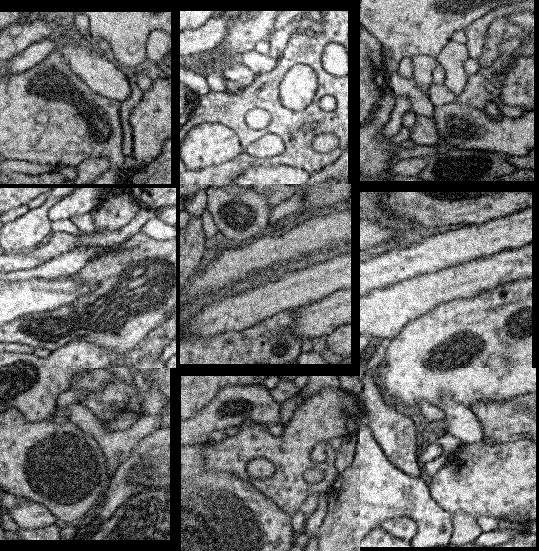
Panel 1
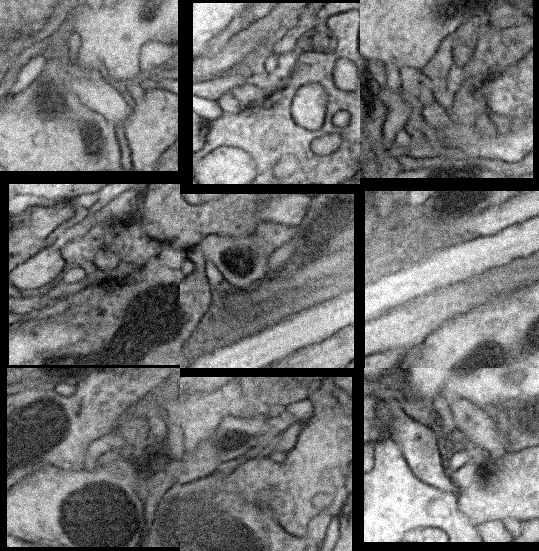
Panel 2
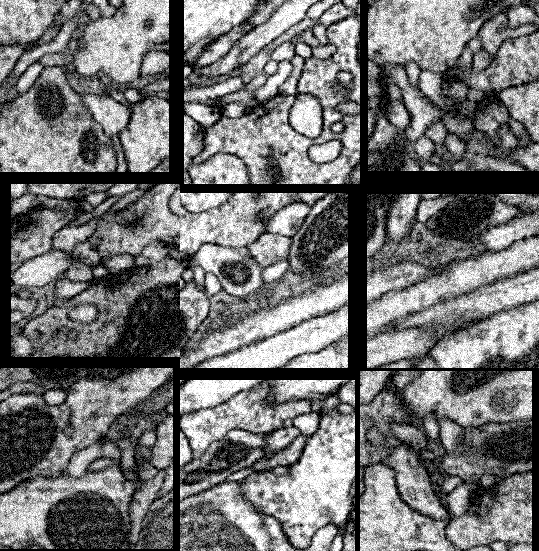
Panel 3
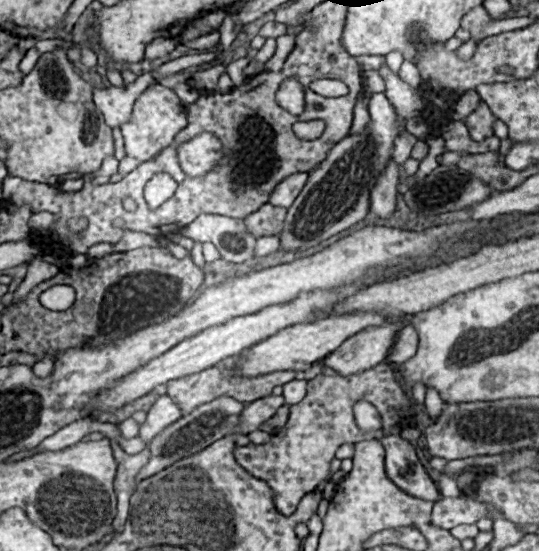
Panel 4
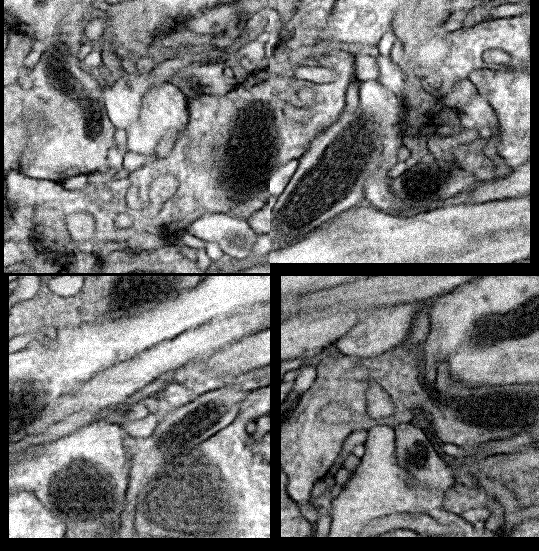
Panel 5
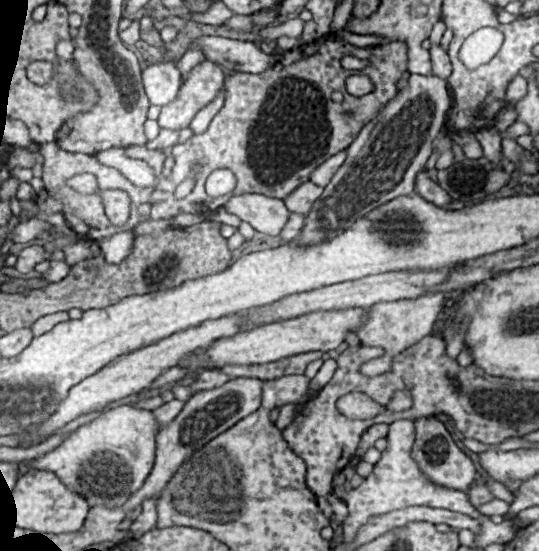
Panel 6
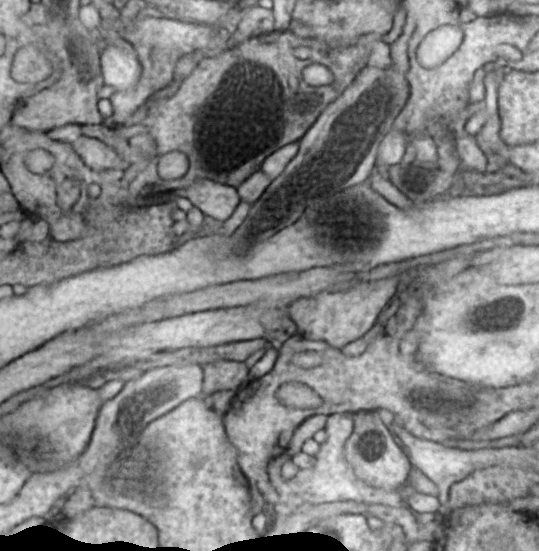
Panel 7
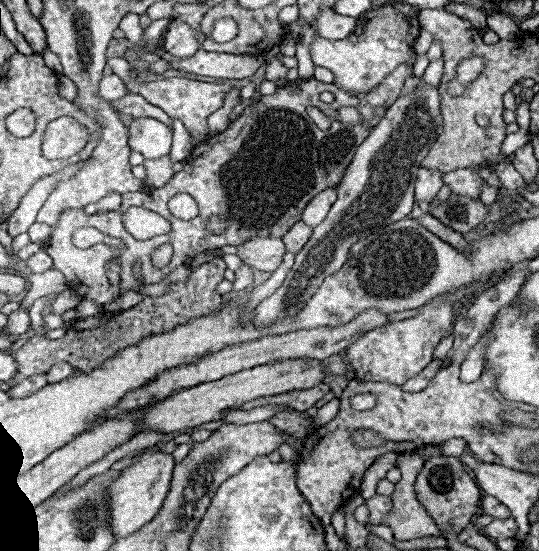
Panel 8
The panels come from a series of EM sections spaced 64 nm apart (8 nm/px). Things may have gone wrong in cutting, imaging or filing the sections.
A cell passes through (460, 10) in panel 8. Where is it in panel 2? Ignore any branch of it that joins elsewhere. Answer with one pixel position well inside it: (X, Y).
(465, 40)

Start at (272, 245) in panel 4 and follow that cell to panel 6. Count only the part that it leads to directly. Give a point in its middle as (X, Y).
(294, 225)

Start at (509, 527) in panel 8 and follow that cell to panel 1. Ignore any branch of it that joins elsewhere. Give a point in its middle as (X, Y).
(465, 530)

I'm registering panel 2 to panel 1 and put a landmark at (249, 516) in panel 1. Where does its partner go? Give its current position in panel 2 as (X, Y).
(261, 546)

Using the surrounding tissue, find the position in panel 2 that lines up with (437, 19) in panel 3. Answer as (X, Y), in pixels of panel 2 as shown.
(415, 14)

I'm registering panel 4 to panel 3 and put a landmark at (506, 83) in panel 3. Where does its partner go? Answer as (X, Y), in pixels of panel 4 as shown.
(487, 78)

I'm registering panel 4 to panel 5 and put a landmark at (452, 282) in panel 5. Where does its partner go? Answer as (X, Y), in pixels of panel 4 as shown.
(441, 297)

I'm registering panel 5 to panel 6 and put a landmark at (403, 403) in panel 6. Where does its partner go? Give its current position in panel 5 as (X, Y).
(381, 410)

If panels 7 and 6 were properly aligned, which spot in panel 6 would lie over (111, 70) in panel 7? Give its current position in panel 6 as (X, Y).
(154, 91)

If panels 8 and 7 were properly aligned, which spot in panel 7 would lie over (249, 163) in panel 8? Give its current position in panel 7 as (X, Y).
(214, 109)

